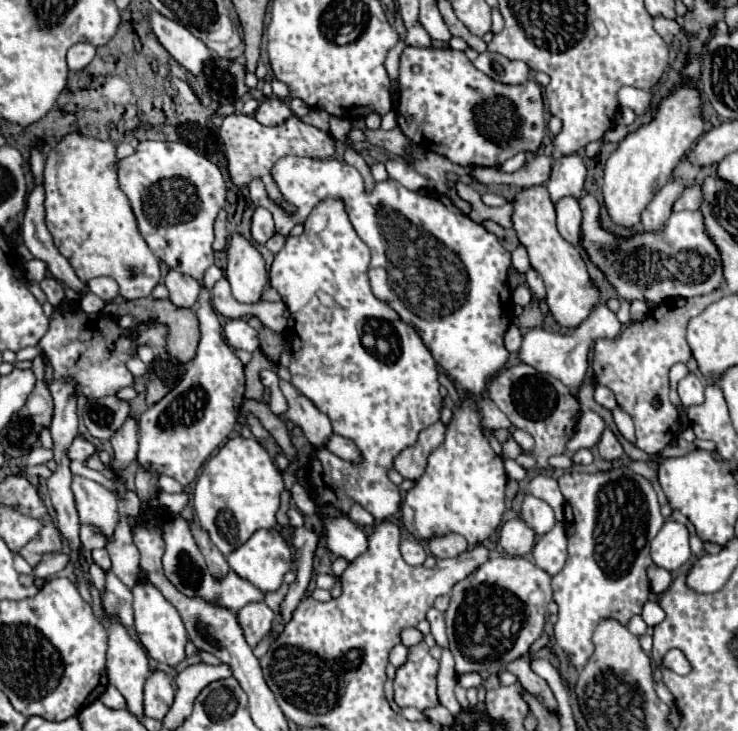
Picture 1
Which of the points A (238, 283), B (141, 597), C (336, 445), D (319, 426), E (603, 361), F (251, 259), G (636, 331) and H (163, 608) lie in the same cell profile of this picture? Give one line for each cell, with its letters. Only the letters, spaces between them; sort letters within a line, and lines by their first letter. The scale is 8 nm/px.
A F
B H
C
D
E G

